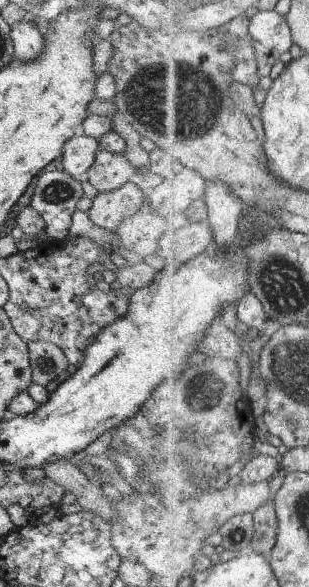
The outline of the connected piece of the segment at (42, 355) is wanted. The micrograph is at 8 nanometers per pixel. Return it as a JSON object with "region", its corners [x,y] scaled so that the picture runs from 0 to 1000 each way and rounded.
{"region":[[[97,581],[84,586],[104,629],[100,651],[149,658],[214,630],[220,620],[207,601],[168,584]]]}

